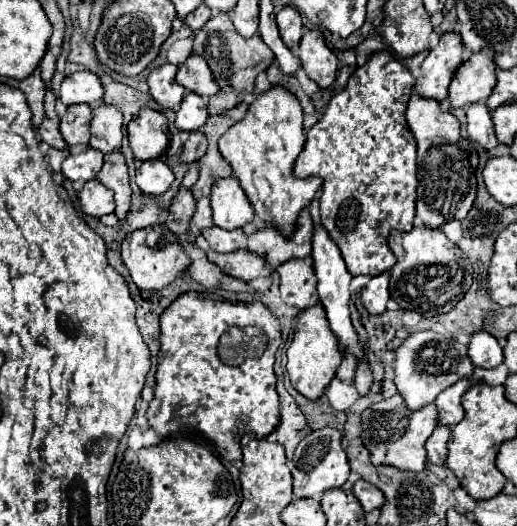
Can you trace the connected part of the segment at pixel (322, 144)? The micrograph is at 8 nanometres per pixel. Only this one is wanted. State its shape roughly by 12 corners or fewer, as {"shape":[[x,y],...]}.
{"shape":[[375,52],[307,132],[347,270],[393,268],[409,232],[415,78]]}

